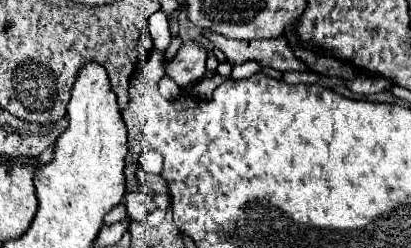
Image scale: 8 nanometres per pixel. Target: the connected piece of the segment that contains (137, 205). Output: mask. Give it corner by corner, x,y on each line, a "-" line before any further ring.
136,192
126,194
126,210
134,220
144,222
148,212
152,212
154,208
156,208
156,204
148,194
136,194

